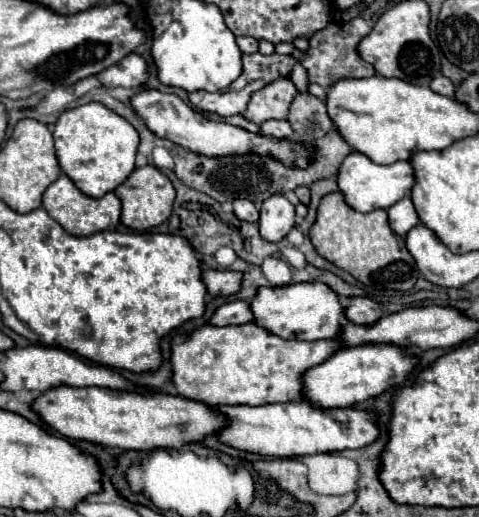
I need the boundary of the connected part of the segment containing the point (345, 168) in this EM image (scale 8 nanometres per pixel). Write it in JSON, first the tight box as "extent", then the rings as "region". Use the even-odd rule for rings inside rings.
{"extent":[337,152,415,212],"region":[[[351,152],[341,162],[341,168],[339,168],[339,174],[337,174],[339,192],[343,194],[347,206],[351,206],[357,212],[371,212],[371,210],[377,210],[377,208],[389,208],[395,202],[399,202],[401,198],[409,196],[413,184],[415,184],[413,168],[407,160],[405,162],[393,162],[393,164],[387,164],[387,166],[379,166],[379,164],[373,164],[361,152]]]}

